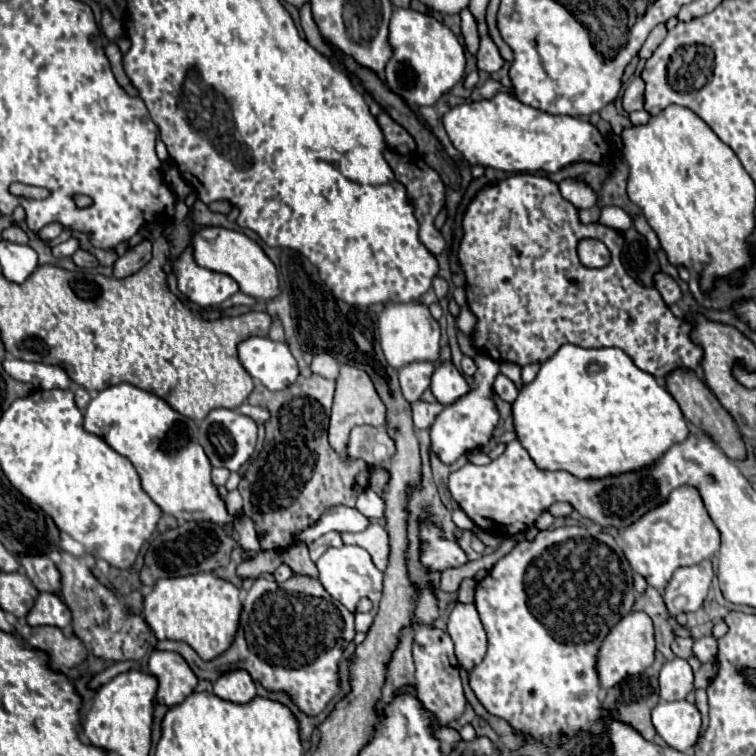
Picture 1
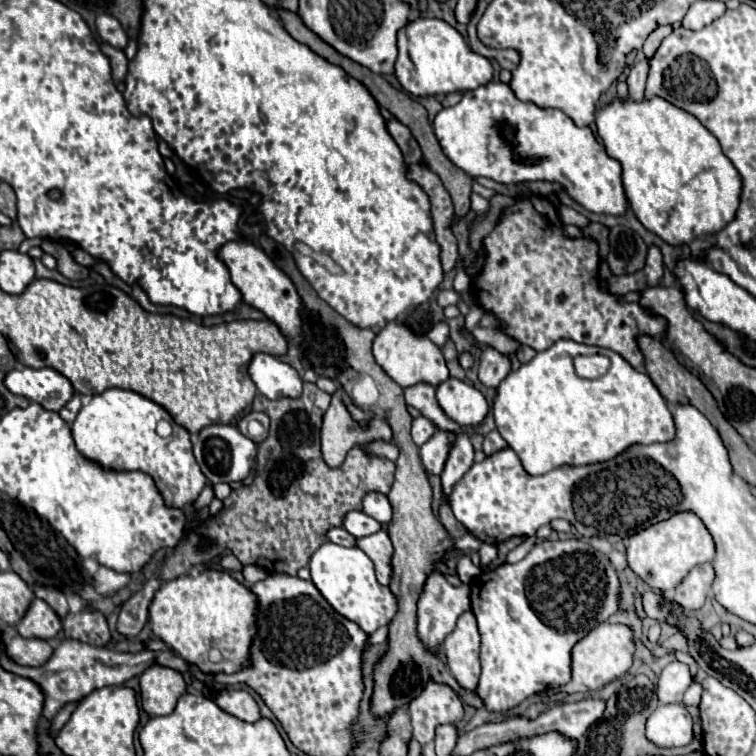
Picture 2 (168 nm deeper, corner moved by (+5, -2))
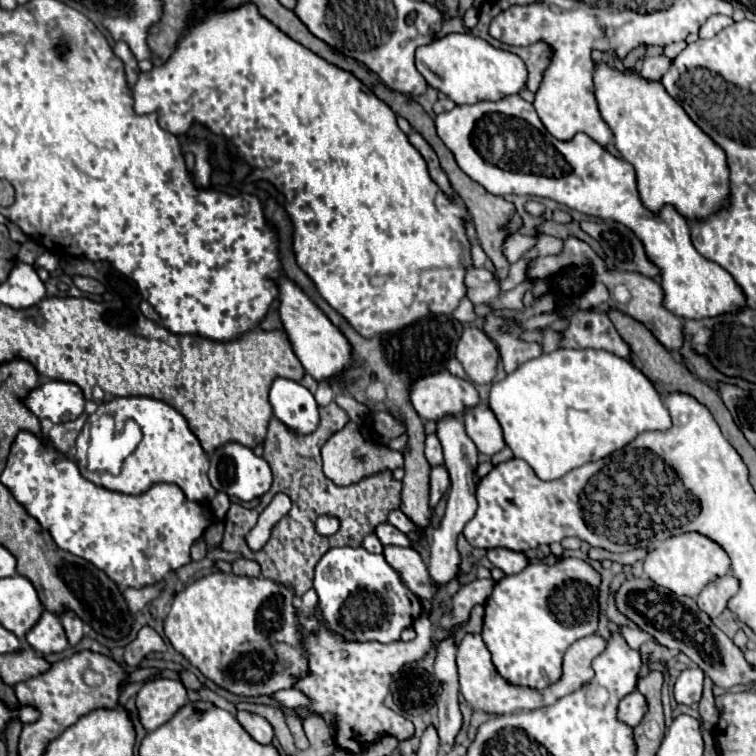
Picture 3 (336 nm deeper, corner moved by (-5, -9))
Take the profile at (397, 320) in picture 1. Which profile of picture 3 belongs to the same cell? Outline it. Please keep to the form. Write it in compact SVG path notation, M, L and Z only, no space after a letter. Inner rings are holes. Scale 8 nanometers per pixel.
M438 372L412 384L412 404L420 418L438 422L444 416L460 418L468 408L478 406L478 392L472 382Z

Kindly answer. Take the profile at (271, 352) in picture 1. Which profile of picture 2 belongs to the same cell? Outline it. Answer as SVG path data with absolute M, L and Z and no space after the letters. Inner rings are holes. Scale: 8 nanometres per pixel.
M256 353L248 365L248 375L256 383L258 391L268 399L298 397L302 393L302 379L294 367L280 357L268 353Z

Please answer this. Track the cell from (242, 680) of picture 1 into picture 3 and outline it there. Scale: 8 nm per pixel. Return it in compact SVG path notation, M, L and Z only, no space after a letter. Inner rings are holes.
M238 712L238 722L242 724L242 728L258 742L258 744L272 744L274 738L274 730L270 726L270 722L258 714L252 712Z

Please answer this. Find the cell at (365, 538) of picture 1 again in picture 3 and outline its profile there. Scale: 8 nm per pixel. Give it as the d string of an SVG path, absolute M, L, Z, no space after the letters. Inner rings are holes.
M386 546L384 556L388 564L402 576L404 584L422 600L432 600L438 592L438 586L432 582L428 574L428 566L422 556L414 548L402 546Z

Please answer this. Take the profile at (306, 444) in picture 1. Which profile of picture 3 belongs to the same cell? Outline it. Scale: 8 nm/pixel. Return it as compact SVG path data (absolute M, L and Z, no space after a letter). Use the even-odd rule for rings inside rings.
M336 402L320 408L318 430L308 436L294 436L282 422L272 418L264 440L264 460L270 464L274 474L272 488L268 494L264 494L264 500L260 500L260 506L246 510L242 506L232 504L226 516L222 548L228 552L238 552L246 560L258 562L264 578L276 580L280 584L294 584L298 598L312 588L314 566L330 548L360 546L362 540L368 534L372 534L378 524L384 524L388 520L388 514L400 506L402 482L394 480L392 472L380 472L376 476L364 478L358 484L344 486L344 488L336 486L332 480L324 476L320 448L334 432L342 430L346 422L348 422L348 414ZM278 492L286 492L292 498L292 510L274 526L266 546L260 552L252 552L246 544L246 534L254 528L260 510L266 508L270 504L270 498ZM318 516L336 516L340 520L338 532L332 536L320 536L316 532Z

